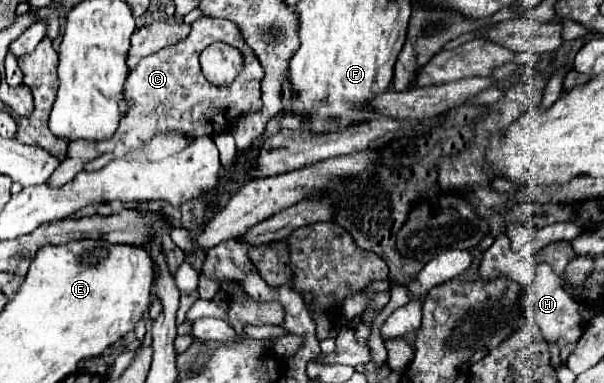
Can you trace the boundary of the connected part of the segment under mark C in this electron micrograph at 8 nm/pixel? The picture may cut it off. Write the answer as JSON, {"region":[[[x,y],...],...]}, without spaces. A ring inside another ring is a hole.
{"region":[[[202,17],[196,19],[192,25],[190,35],[166,49],[160,49],[154,55],[144,57],[130,73],[128,81],[124,85],[124,101],[126,101],[126,111],[124,117],[120,119],[120,125],[116,133],[108,141],[72,141],[68,145],[66,159],[60,163],[60,167],[54,171],[48,183],[54,187],[60,187],[76,177],[84,169],[86,163],[94,161],[98,155],[104,151],[112,153],[126,153],[128,149],[138,147],[142,141],[150,139],[152,135],[160,131],[180,131],[190,137],[214,137],[222,129],[230,127],[230,121],[246,115],[250,111],[260,109],[260,81],[264,77],[264,69],[260,61],[256,61],[252,49],[242,41],[238,27],[228,21],[228,19],[214,19],[214,17]],[[214,41],[228,43],[236,47],[244,55],[242,71],[236,75],[236,79],[228,87],[218,87],[212,85],[200,69],[198,57],[204,47],[208,47]],[[70,147],[92,147],[92,149],[70,149]],[[60,175],[60,183],[58,183]]]}

